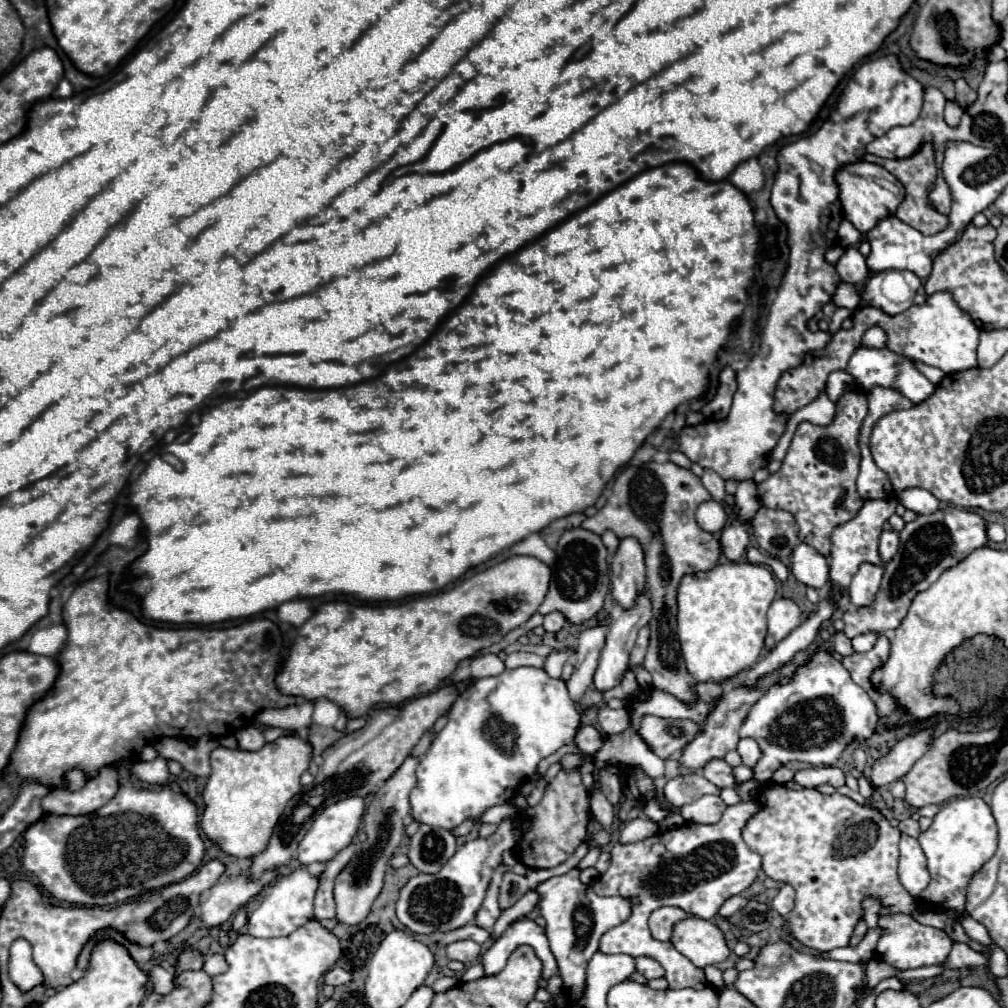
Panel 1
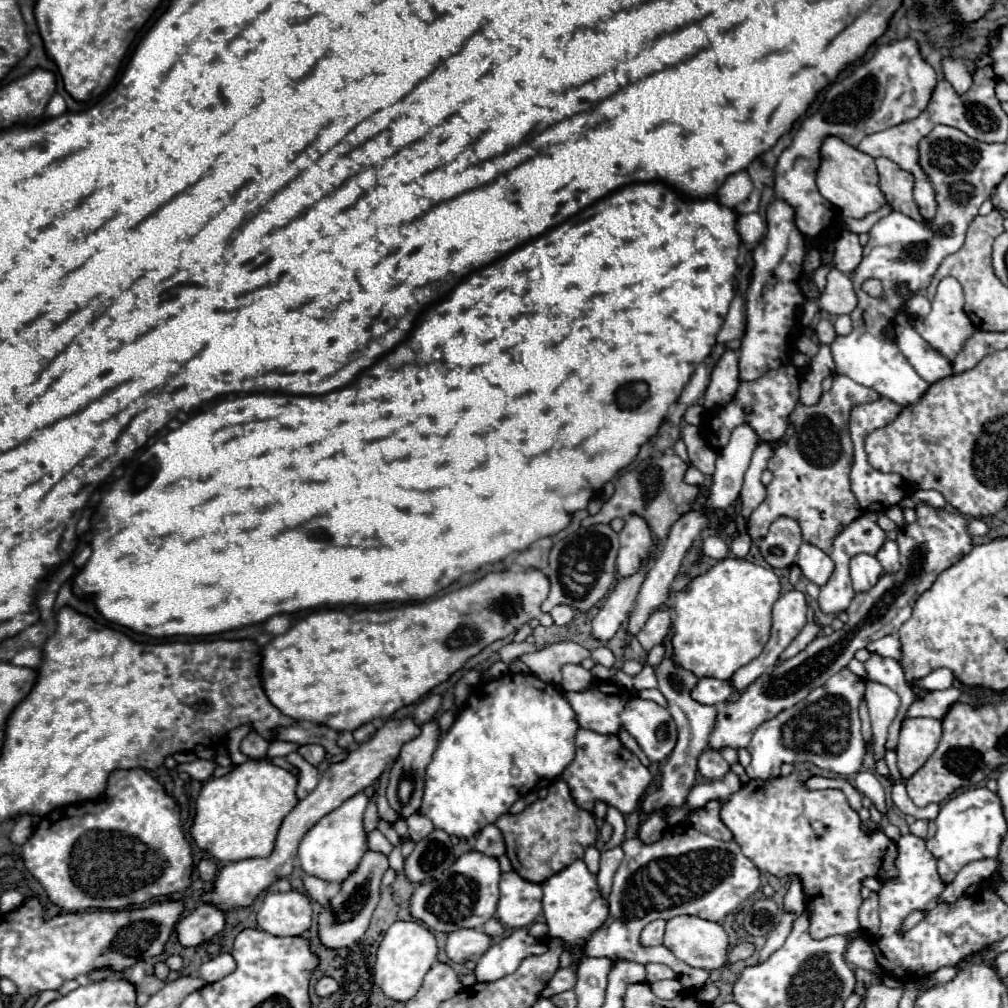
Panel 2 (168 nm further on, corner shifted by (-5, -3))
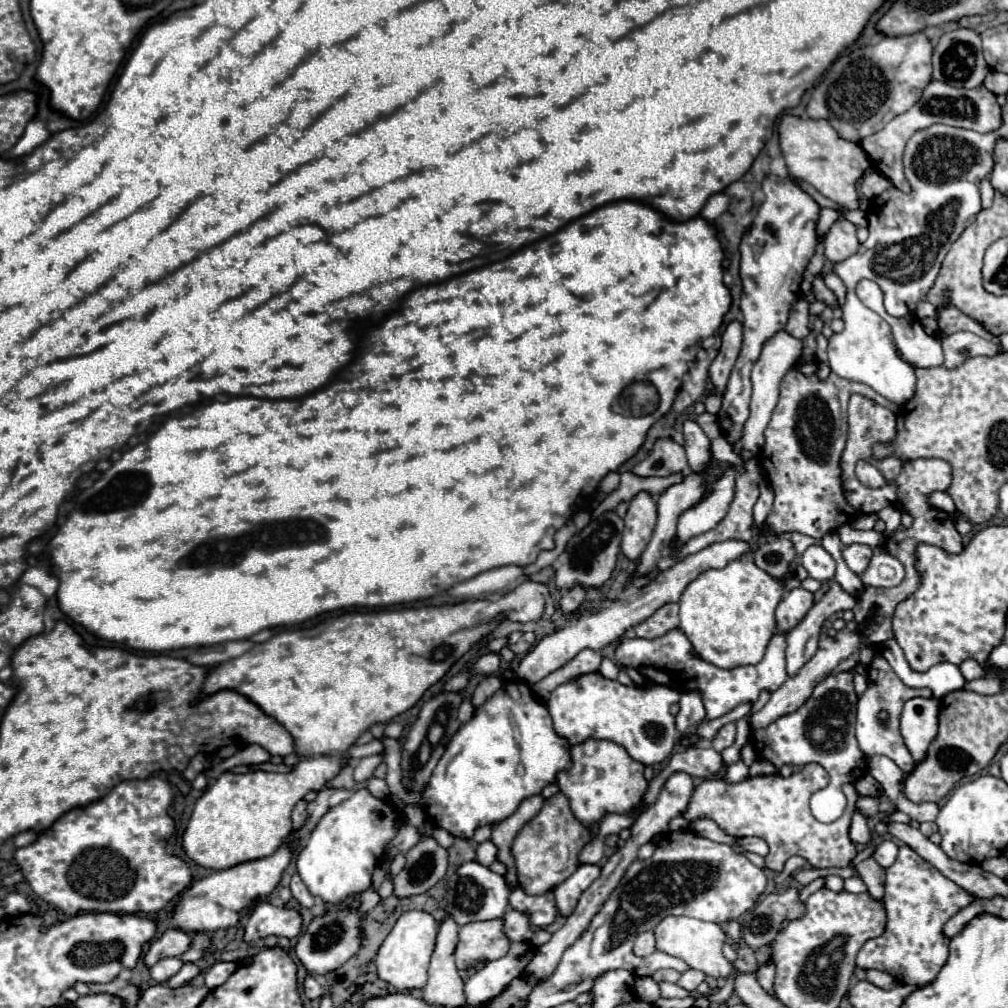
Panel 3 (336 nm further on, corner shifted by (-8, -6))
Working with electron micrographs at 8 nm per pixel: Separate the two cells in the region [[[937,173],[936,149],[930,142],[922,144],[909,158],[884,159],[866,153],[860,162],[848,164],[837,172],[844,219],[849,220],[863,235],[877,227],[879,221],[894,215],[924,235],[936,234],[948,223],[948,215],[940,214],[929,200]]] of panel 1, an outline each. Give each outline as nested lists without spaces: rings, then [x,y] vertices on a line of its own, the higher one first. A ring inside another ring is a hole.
[[[930,142],[922,144],[917,152],[914,152],[909,158],[884,159],[880,156],[866,153],[862,160],[885,168],[885,170],[893,174],[905,187],[905,197],[896,213],[901,222],[905,222],[905,224],[912,226],[915,230],[919,230],[919,232],[924,235],[936,234],[936,232],[947,227],[948,215],[940,214],[940,212],[933,207],[933,204],[931,204],[931,200],[929,200],[929,194],[931,190],[933,190],[933,187],[935,187],[938,173],[934,144]]]
[[[861,159],[856,164],[848,164],[837,172],[839,201],[843,205],[844,219],[849,220],[861,234],[868,234],[879,225],[879,221],[896,215],[905,197],[905,187],[888,170]]]

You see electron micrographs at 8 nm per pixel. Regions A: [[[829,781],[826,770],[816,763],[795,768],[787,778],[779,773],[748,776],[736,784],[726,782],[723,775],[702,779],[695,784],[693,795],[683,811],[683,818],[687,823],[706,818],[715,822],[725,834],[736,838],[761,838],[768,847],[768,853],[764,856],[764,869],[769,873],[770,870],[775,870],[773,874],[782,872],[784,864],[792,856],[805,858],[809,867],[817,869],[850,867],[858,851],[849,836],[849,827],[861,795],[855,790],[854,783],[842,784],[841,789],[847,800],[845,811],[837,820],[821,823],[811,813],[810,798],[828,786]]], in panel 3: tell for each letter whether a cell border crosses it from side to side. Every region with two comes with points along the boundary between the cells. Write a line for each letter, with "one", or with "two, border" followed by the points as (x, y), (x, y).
A: one

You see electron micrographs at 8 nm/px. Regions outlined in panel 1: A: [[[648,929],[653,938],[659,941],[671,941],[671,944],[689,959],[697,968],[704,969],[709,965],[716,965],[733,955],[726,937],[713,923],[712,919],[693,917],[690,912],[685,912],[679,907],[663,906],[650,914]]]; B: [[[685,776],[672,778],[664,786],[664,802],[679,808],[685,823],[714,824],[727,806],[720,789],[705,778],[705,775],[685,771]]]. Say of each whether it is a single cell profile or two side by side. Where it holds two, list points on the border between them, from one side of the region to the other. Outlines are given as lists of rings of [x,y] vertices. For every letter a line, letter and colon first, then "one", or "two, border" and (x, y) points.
A: two, border (692, 917), (681, 919), (672, 928), (670, 939)
B: two, border (719, 795), (708, 793), (679, 808)

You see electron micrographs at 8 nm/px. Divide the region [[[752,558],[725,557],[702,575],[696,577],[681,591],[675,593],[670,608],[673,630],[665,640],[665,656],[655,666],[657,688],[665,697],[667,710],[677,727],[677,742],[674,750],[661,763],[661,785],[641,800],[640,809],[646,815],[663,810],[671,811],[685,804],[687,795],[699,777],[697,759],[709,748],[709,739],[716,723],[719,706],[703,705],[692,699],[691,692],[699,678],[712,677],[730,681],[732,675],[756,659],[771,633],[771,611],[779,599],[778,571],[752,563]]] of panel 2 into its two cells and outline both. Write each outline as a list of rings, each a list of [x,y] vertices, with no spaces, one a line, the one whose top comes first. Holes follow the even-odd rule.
[[[725,557],[702,575],[696,577],[681,591],[675,593],[670,608],[673,618],[673,630],[668,640],[672,647],[672,660],[674,664],[686,671],[691,671],[696,677],[712,677],[730,681],[732,675],[756,659],[771,633],[771,611],[775,601],[779,599],[783,588],[780,589],[778,571],[752,563],[752,558],[739,559]]]
[[[668,639],[665,640],[663,645],[665,656],[660,664],[655,666],[658,681],[657,688],[665,697],[668,703],[667,710],[672,715],[674,724],[677,727],[677,742],[671,754],[661,763],[661,774],[659,777],[661,785],[658,786],[656,791],[650,794],[646,793],[641,800],[640,809],[646,815],[653,815],[663,810],[671,811],[685,804],[687,795],[690,794],[690,790],[697,783],[697,779],[694,780],[694,777],[699,777],[697,759],[702,751],[709,748],[709,739],[716,723],[719,708],[719,706],[715,705],[703,705],[692,699],[691,692],[699,677],[696,677],[691,671],[686,671],[674,664],[671,658],[673,651]]]

